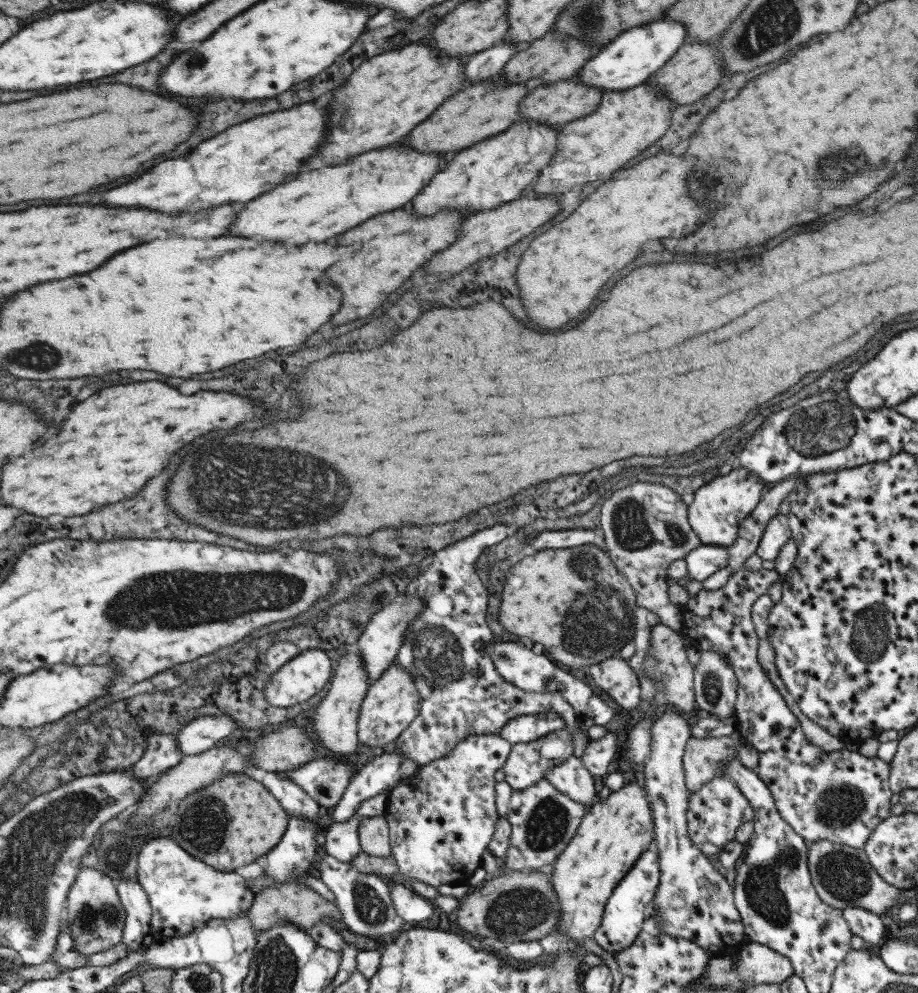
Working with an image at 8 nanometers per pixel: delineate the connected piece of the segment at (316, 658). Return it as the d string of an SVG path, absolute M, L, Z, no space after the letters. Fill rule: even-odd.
M309 649L307 652L297 654L297 656L291 658L287 664L283 664L275 674L271 674L267 682L265 682L262 695L271 706L287 708L287 706L291 707L294 704L305 702L305 700L311 698L311 696L313 696L315 692L319 692L319 690L325 686L325 682L330 679L330 654L319 649Z

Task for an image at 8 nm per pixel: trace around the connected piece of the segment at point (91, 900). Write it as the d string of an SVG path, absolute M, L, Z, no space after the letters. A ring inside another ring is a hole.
M83 867L78 872L77 881L71 887L68 899L67 921L71 923L76 949L83 954L94 955L105 952L121 944L124 939L126 912L118 893L118 885L110 876L98 868Z

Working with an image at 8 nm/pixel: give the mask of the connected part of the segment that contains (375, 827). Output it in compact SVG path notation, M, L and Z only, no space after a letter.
M382 816L365 817L357 825L360 850L372 857L390 855L388 826Z

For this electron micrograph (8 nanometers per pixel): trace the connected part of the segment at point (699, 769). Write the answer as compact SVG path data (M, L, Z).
M736 730L720 737L705 737L687 739L682 756L684 783L687 792L694 793L705 782L716 775L720 762L732 758L737 752L737 746L742 743Z

